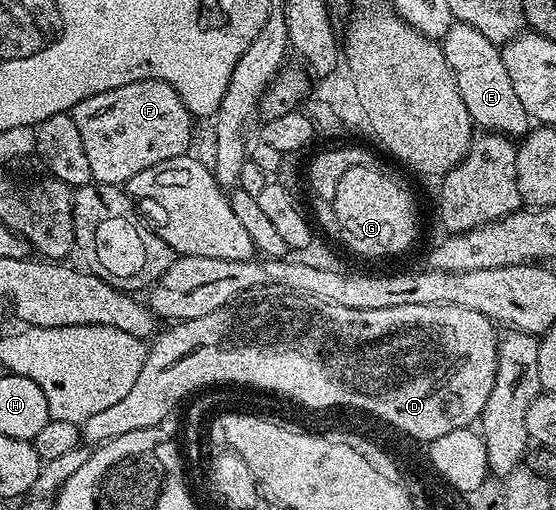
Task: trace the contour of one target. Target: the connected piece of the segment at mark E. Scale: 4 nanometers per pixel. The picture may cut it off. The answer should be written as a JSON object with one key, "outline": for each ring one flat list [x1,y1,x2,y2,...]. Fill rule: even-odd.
{"outline":[[459,22,452,23,450,30,442,37,442,47,473,125,509,138,525,137,530,131,530,119,510,82,501,49,490,42,490,38,474,30,474,26]]}

